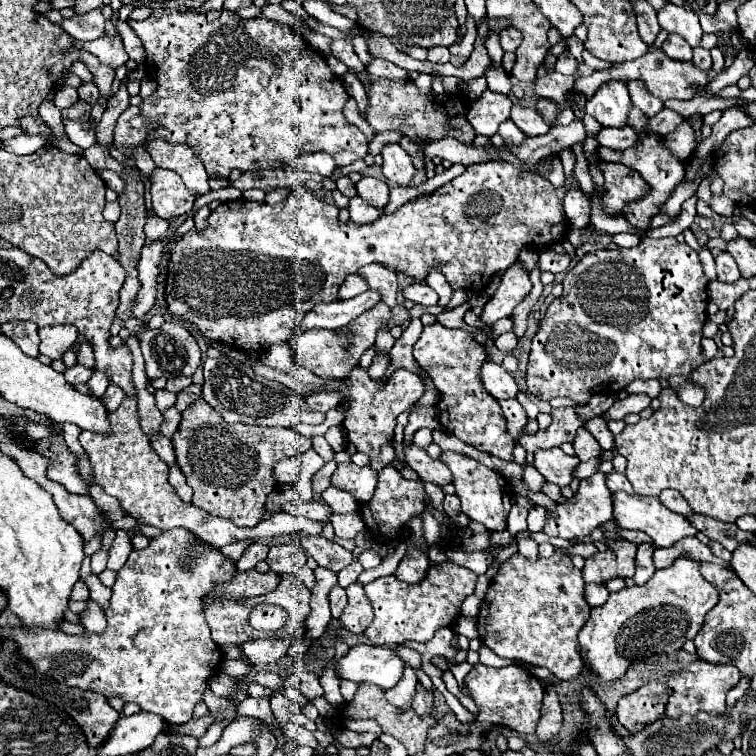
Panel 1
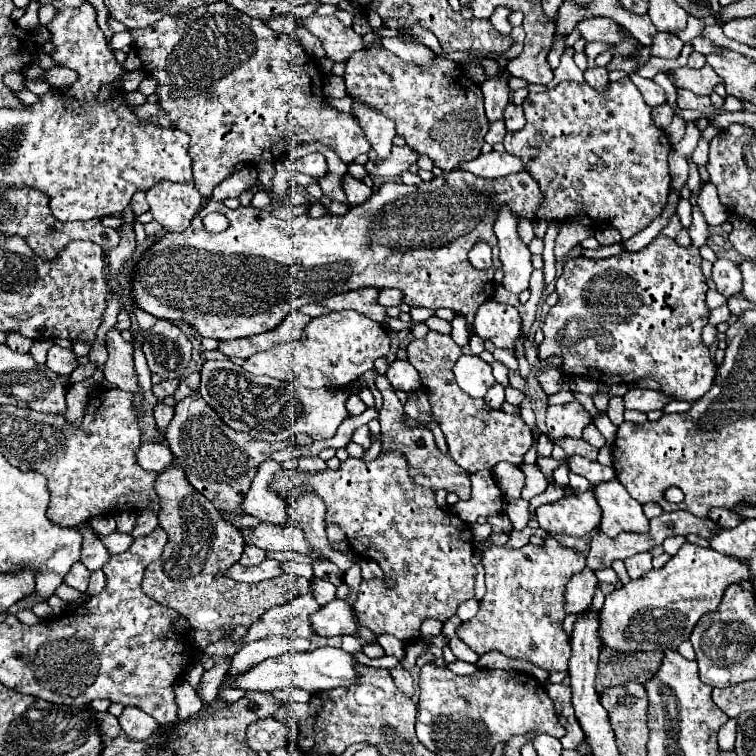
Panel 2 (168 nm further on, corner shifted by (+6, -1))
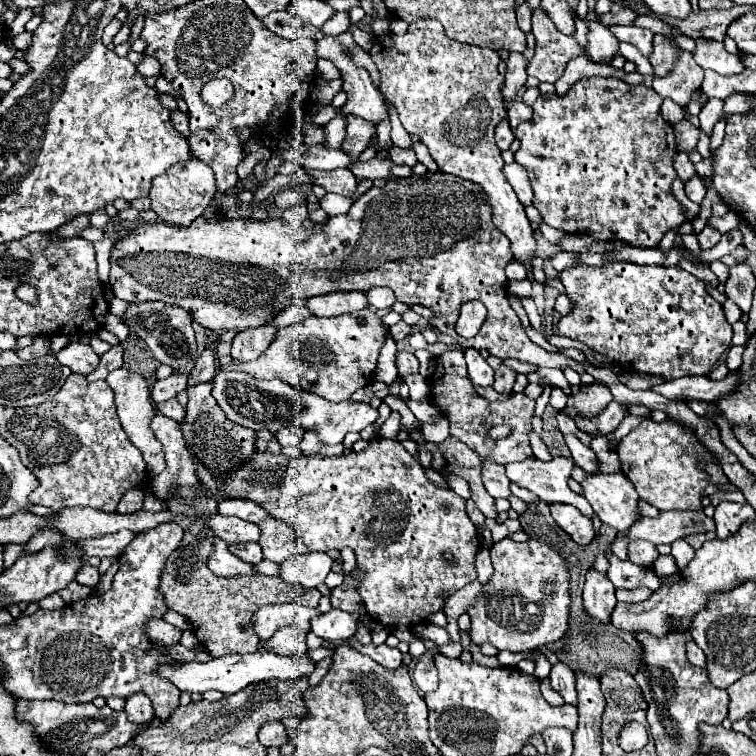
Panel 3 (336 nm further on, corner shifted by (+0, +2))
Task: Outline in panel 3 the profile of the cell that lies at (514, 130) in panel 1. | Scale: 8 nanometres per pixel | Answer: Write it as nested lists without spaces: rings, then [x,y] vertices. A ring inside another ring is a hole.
[[[502,120],[496,128],[496,144],[500,150],[508,150],[512,142],[514,142],[514,132],[512,132],[508,120]]]

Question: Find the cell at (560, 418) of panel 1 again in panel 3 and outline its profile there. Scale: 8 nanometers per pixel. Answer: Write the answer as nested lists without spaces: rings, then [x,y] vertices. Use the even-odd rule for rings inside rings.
[[[594,380],[590,386],[580,386],[580,390],[572,398],[568,398],[568,408],[564,412],[572,418],[576,418],[576,414],[586,414],[588,418],[592,418],[594,414],[600,414],[610,402],[612,394],[608,386],[600,380]]]

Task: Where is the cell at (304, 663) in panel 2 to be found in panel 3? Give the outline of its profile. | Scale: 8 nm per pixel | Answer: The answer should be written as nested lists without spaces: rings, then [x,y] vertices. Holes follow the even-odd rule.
[[[252,652],[252,654],[228,654],[220,658],[212,658],[208,662],[184,662],[178,666],[172,664],[162,664],[158,666],[158,676],[170,680],[180,692],[200,692],[204,694],[206,690],[218,690],[222,694],[234,694],[242,690],[244,686],[252,682],[262,682],[262,680],[290,680],[290,678],[304,678],[314,672],[314,662],[310,658],[286,658],[278,656],[274,652]]]

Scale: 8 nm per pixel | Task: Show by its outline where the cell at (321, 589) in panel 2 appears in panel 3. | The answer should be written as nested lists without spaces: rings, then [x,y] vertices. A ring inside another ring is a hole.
[[[324,552],[296,554],[280,564],[280,578],[298,586],[316,588],[330,574],[332,558]]]

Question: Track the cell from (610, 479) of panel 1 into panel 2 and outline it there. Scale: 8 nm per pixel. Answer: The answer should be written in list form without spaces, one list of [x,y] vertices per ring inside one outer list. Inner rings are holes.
[[[574,455],[570,459],[570,471],[586,477],[592,485],[600,485],[600,483],[616,479],[616,473],[614,473],[612,467],[600,465],[598,461],[588,461],[588,459],[580,457],[580,455]]]

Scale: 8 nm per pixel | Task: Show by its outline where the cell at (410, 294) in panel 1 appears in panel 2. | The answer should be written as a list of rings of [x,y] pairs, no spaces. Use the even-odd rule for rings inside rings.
[[[382,289],[378,303],[384,307],[396,307],[402,303],[402,299],[404,299],[404,293],[400,289]]]

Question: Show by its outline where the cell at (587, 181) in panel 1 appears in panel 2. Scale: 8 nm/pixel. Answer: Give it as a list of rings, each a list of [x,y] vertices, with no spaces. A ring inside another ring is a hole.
[[[566,47],[564,53],[562,53],[562,59],[560,59],[558,69],[554,69],[554,79],[552,79],[552,83],[548,85],[550,89],[556,87],[560,81],[576,81],[576,83],[584,83],[584,75],[582,75],[582,71],[576,67],[572,55],[574,55],[574,49],[572,49],[572,47]]]

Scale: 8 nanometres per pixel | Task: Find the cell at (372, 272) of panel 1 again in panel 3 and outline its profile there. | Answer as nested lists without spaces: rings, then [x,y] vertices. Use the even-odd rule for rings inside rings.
[[[334,292],[334,294],[314,296],[304,302],[304,306],[314,316],[324,316],[324,318],[362,310],[362,308],[366,308],[366,304],[368,304],[368,300],[366,300],[364,292]]]

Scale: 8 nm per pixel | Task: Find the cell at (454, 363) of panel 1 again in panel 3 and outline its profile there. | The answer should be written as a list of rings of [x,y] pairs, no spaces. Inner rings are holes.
[[[452,350],[438,356],[436,372],[430,378],[430,386],[432,386],[434,406],[438,406],[438,410],[450,420],[450,434],[458,438],[460,442],[464,442],[466,446],[470,446],[482,460],[492,458],[500,464],[508,464],[508,462],[516,462],[516,460],[524,460],[532,456],[528,434],[532,430],[530,422],[534,416],[534,406],[536,406],[534,400],[530,400],[524,394],[512,394],[510,400],[504,400],[504,402],[490,402],[478,396],[470,382],[470,376],[466,374],[464,354],[460,350]],[[496,424],[510,426],[512,434],[504,440],[486,438],[486,432]]]

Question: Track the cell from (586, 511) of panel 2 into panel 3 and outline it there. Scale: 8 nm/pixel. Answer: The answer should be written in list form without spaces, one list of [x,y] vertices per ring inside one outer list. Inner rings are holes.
[[[552,504],[552,518],[556,520],[556,524],[580,546],[586,546],[594,540],[594,526],[592,522],[580,514],[574,506],[570,504]]]

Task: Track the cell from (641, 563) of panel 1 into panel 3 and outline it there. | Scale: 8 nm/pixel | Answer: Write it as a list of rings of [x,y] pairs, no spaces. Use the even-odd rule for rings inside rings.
[[[646,540],[628,544],[628,560],[638,566],[650,566],[656,558],[658,558],[658,552],[656,552],[654,544],[650,544]]]

